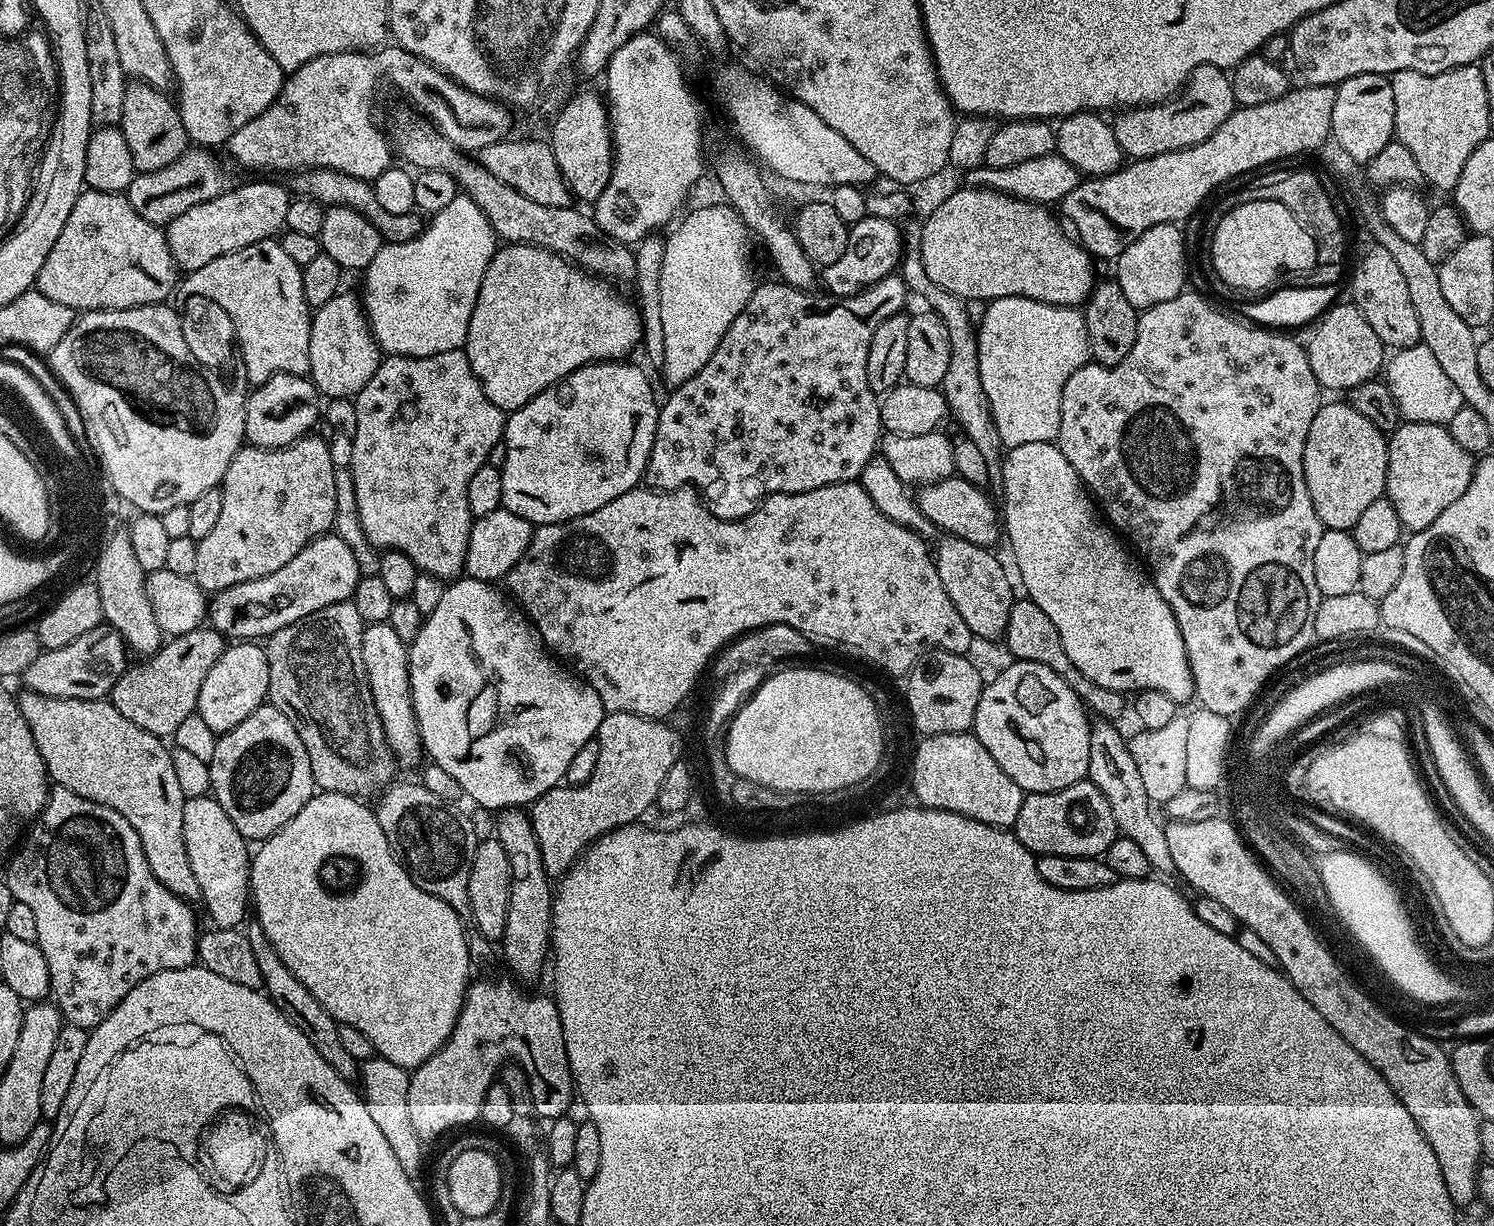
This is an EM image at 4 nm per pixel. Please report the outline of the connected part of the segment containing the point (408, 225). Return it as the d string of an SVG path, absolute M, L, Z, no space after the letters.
M305 168L295 173L291 180L290 188L296 196L309 196L311 200L317 200L319 204L325 206L337 204L358 210L358 214L362 214L367 220L374 222L381 237L389 244L410 242L410 238L414 238L424 229L425 221L415 211L406 214L390 214L386 210L382 210L382 206L378 206L375 187L362 178L354 178L350 174L342 174L338 170L329 168Z

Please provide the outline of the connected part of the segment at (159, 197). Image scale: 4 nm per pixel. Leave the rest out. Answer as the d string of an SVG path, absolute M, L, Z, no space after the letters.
M192 146L162 170L137 172L126 193L130 206L134 206L134 210L138 210L142 218L146 218L146 222L166 226L174 218L178 218L178 214L190 210L190 206L218 198L233 187L234 180L220 169L220 160L212 152L215 151L204 146Z

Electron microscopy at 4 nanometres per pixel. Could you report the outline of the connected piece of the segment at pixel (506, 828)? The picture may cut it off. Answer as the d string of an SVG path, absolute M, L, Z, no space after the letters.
M505 809L499 816L497 824L496 821L494 824L494 832L507 852L511 868L509 907L500 947L512 972L511 977L519 983L527 984L526 982L534 981L541 974L546 954L549 955L550 952L554 890L550 877L542 866L541 848L529 815L521 809Z

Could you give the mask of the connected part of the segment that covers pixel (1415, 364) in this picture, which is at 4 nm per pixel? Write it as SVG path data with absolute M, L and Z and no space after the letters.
M1423 342L1413 348L1402 348L1391 353L1386 364L1386 383L1390 394L1394 394L1394 402L1398 402L1398 410L1405 421L1447 425L1448 420L1454 418L1458 407L1454 382L1442 374L1438 358L1430 354L1430 346Z

